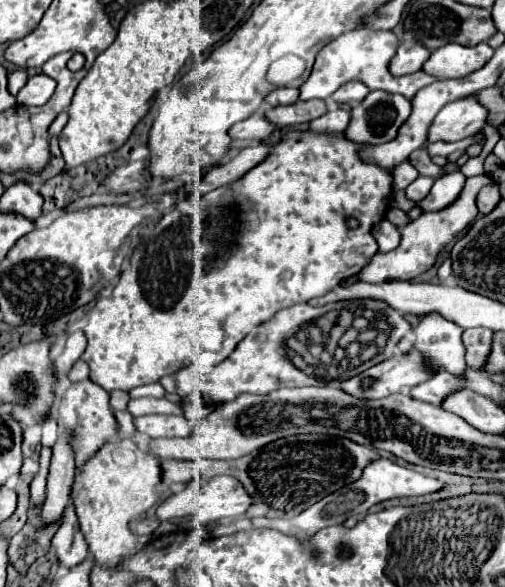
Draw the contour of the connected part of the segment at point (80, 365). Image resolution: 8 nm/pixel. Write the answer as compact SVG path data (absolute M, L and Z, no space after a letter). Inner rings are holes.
M77 361L77 363L73 363L73 367L69 369L69 381L71 383L77 383L77 381L81 381L81 379L87 379L89 377L89 367L87 367L87 363L85 361Z

